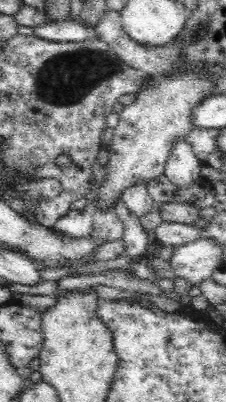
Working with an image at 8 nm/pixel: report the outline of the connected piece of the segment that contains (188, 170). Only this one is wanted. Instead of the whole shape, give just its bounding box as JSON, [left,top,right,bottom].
[164,140,200,188]

